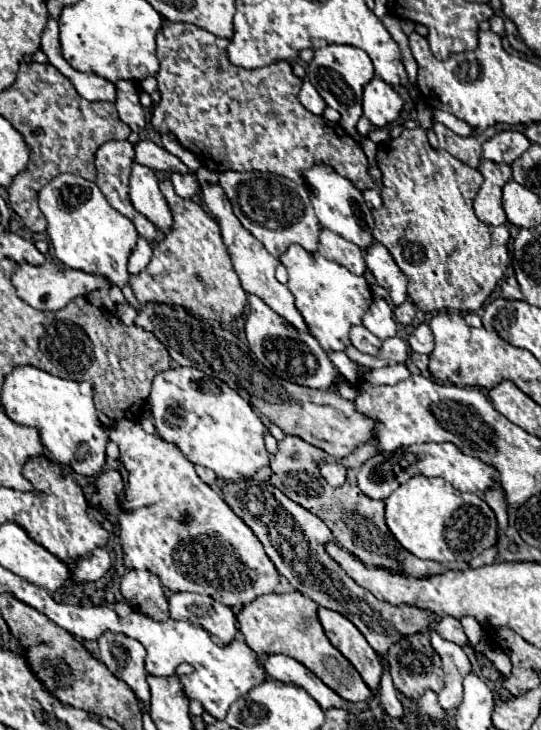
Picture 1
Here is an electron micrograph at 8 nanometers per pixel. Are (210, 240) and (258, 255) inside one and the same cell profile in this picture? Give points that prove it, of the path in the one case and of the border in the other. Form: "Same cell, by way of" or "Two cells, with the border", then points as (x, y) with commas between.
Two cells, with the border (204, 206), (218, 221), (234, 270), (240, 279), (242, 288), (247, 293)

